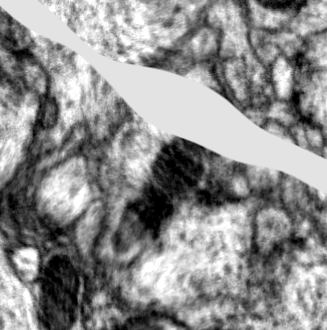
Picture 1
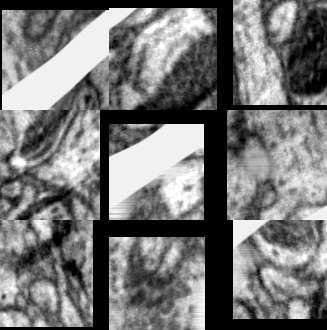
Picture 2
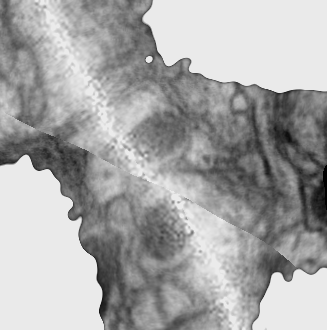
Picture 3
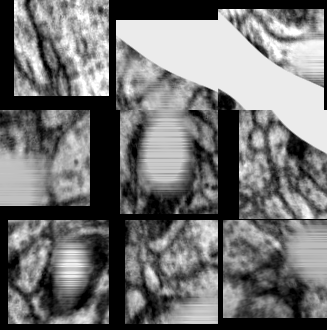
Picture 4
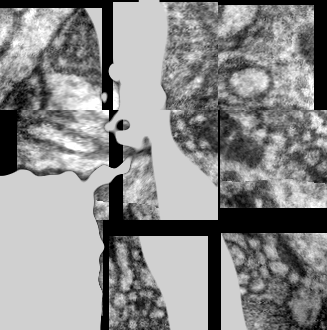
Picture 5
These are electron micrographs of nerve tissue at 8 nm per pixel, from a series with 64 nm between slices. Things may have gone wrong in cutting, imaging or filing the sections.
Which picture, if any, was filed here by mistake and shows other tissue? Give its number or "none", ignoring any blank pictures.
5

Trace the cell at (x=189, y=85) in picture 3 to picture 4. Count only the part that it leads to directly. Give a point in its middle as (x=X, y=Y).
(x=202, y=132)

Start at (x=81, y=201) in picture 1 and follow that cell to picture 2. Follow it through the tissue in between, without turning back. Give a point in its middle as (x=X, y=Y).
(x=180, y=187)

